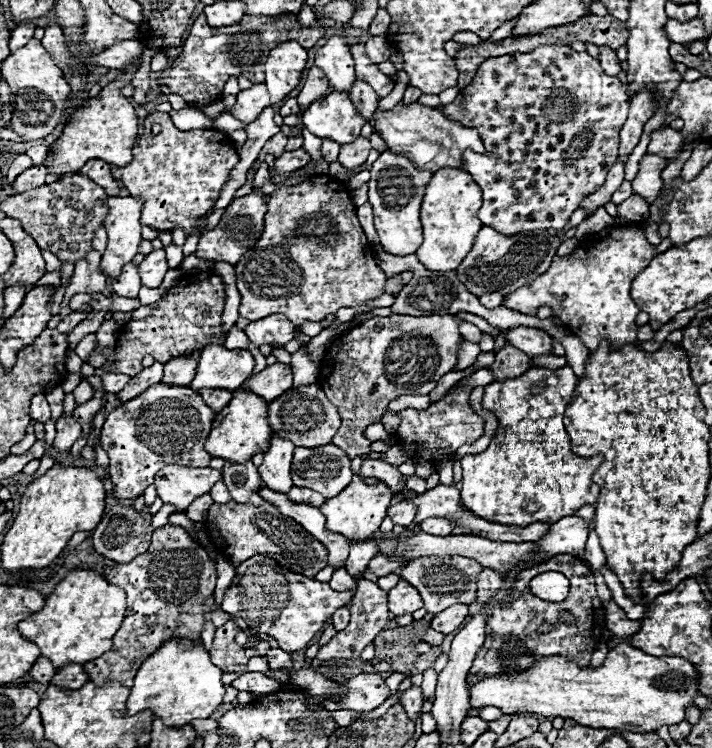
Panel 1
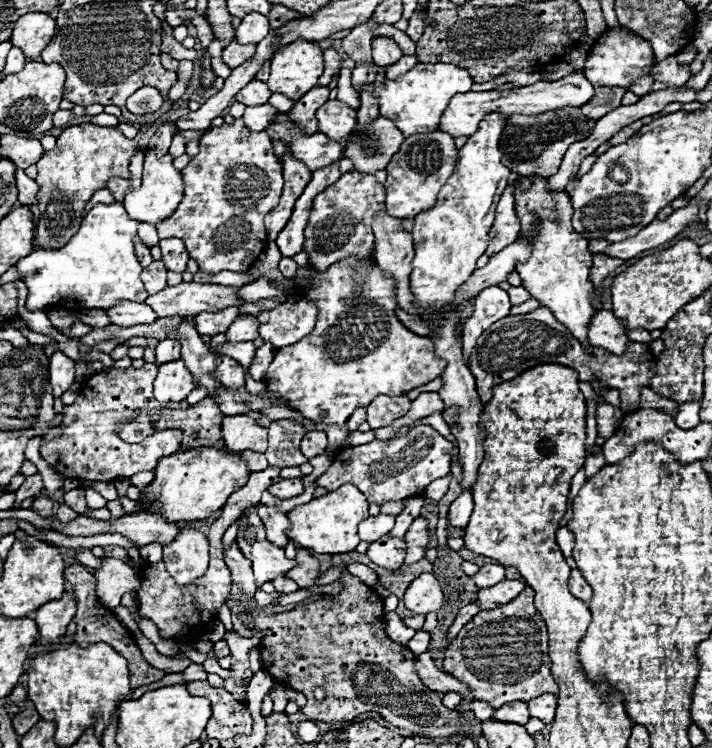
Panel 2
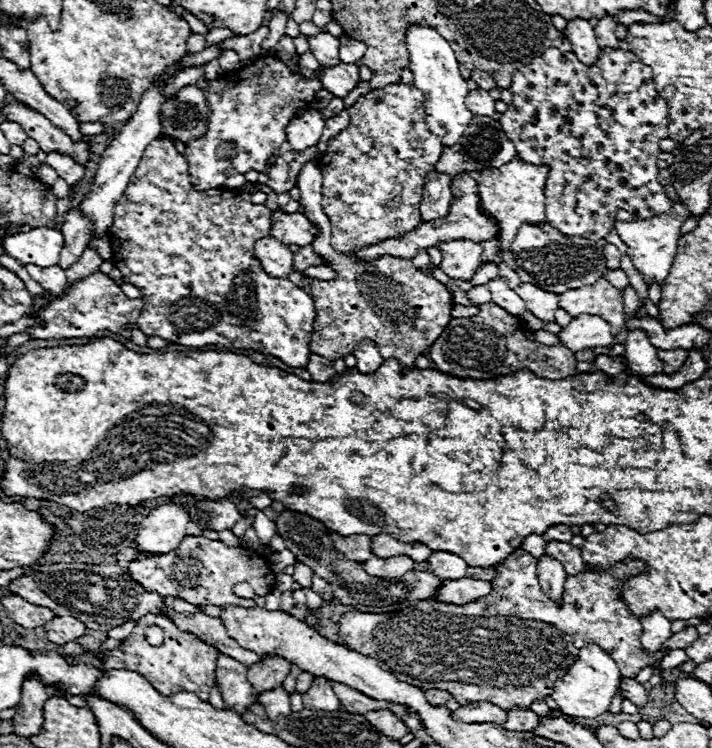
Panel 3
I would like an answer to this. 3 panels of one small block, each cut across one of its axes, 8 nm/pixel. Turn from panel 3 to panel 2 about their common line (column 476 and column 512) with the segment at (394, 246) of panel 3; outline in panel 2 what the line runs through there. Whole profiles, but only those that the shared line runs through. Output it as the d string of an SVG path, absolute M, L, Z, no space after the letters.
M508 186L496 206L496 220L488 234L490 244L486 248L486 254L488 256L498 254L498 250L510 246L510 242L514 242L518 234L520 234L520 220L514 210L514 186Z

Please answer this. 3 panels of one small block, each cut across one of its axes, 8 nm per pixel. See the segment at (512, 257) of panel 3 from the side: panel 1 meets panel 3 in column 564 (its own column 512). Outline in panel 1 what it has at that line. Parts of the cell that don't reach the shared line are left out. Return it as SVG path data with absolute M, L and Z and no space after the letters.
M482 226L482 230L474 238L470 254L456 270L458 280L476 296L484 296L490 292L514 292L550 268L560 242L564 240L556 238L550 230L532 230L506 236L490 226Z

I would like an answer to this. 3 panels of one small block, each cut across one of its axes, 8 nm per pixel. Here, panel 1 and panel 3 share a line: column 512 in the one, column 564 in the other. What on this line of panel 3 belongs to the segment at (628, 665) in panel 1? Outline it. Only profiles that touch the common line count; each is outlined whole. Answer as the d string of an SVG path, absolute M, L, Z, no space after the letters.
M588 644L580 650L578 660L568 668L568 672L562 678L558 678L558 682L554 682L552 698L556 700L560 712L566 716L596 718L608 710L612 698L616 696L620 680L622 680L622 676L618 672L618 666L612 660L612 656L606 654L600 646Z

